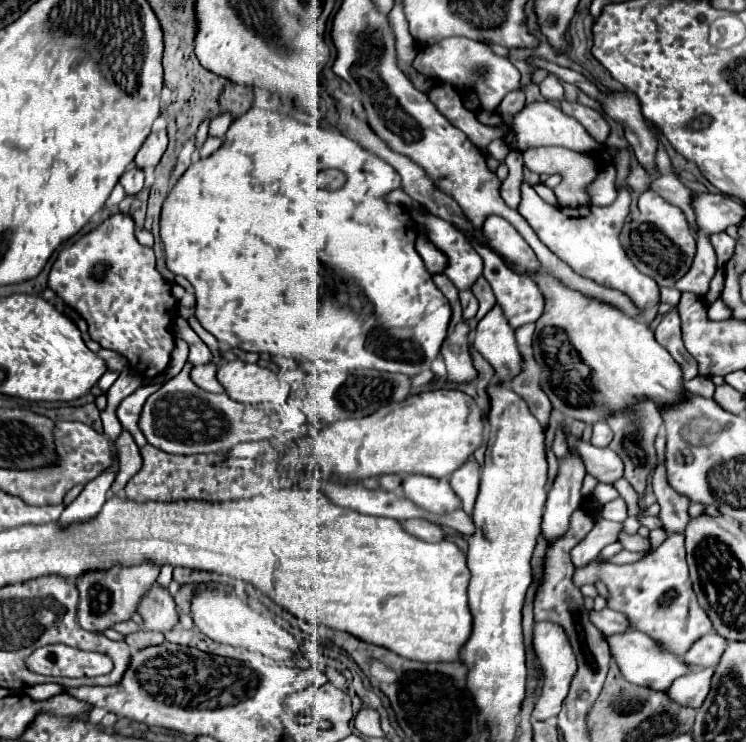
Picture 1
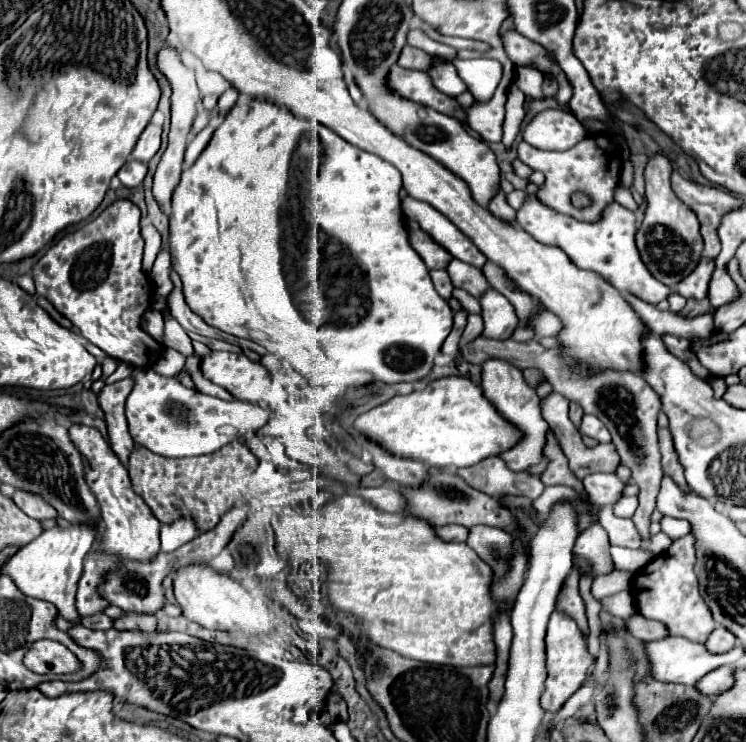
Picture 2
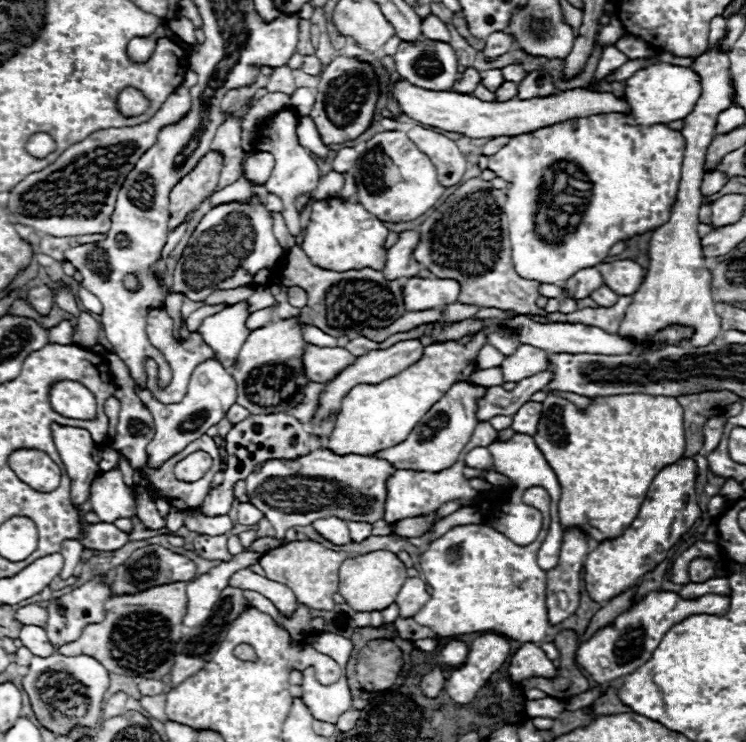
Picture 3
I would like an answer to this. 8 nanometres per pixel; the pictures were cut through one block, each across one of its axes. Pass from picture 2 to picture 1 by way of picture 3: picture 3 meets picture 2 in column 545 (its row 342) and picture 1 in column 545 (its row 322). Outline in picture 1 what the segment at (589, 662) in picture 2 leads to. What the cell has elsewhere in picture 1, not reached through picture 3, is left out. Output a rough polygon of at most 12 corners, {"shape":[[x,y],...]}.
{"shape":[[534,624],[544,688],[532,720],[560,712],[578,664],[564,628]]}

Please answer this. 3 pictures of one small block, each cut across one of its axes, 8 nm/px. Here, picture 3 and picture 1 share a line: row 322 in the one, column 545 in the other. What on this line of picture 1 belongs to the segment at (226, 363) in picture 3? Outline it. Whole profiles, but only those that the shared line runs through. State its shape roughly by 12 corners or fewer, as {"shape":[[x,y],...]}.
{"shape":[[522,184],[518,212],[562,262],[652,322],[660,288],[626,256],[630,192],[556,208]]}

